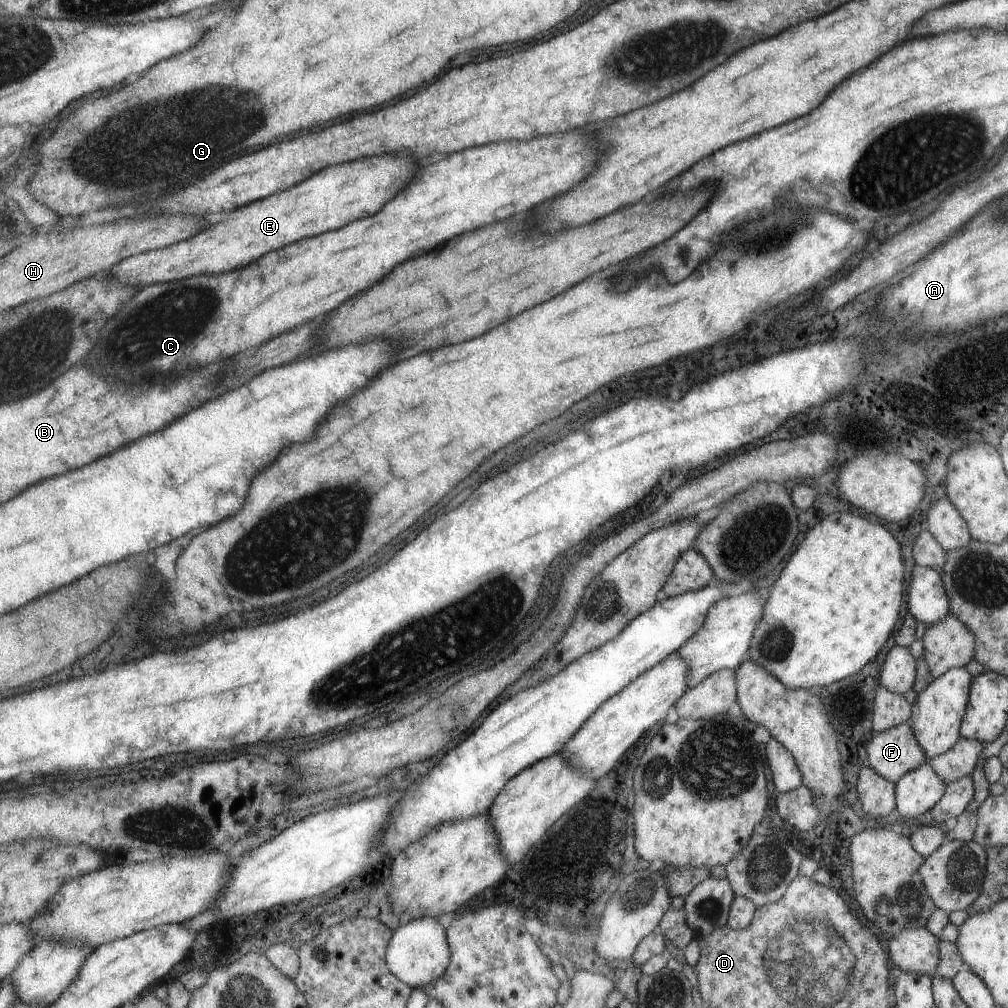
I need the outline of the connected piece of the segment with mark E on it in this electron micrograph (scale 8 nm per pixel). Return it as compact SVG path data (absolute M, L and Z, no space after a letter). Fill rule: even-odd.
M407 154L395 156L375 156L375 158L361 158L351 164L339 164L339 166L329 166L321 170L321 174L315 174L313 178L285 190L269 196L267 200L257 200L249 206L243 206L235 210L229 218L214 224L206 224L206 227L199 234L187 240L166 246L164 249L150 250L113 265L109 272L115 278L119 279L125 286L137 285L146 287L155 283L166 283L180 281L184 278L212 275L224 272L231 272L235 269L243 268L249 265L251 260L261 258L267 250L279 250L281 246L287 246L291 242L297 242L301 238L311 238L329 230L339 230L359 218L371 216L379 212L395 194L405 188L417 172L417 162L413 162Z

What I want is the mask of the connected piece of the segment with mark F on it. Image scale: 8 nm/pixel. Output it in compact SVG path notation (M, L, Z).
M909 722L874 734L865 750L868 766L894 784L905 773L927 762L927 756L916 741Z

